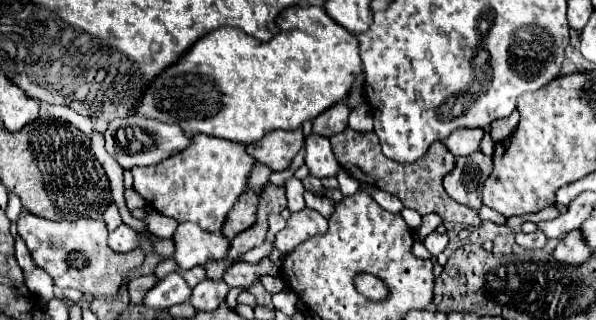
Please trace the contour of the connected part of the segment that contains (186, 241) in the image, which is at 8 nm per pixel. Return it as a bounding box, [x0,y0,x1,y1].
[172,223,230,271]

